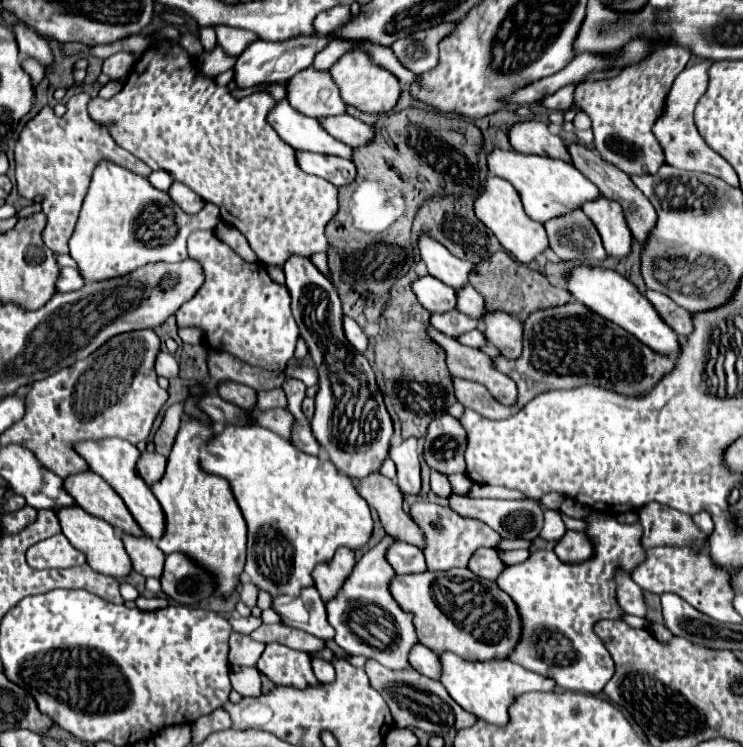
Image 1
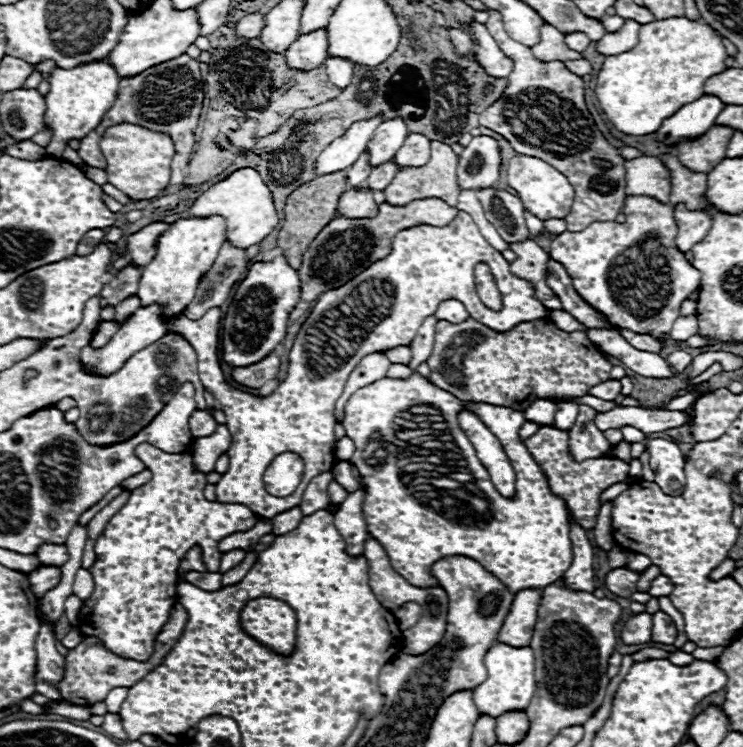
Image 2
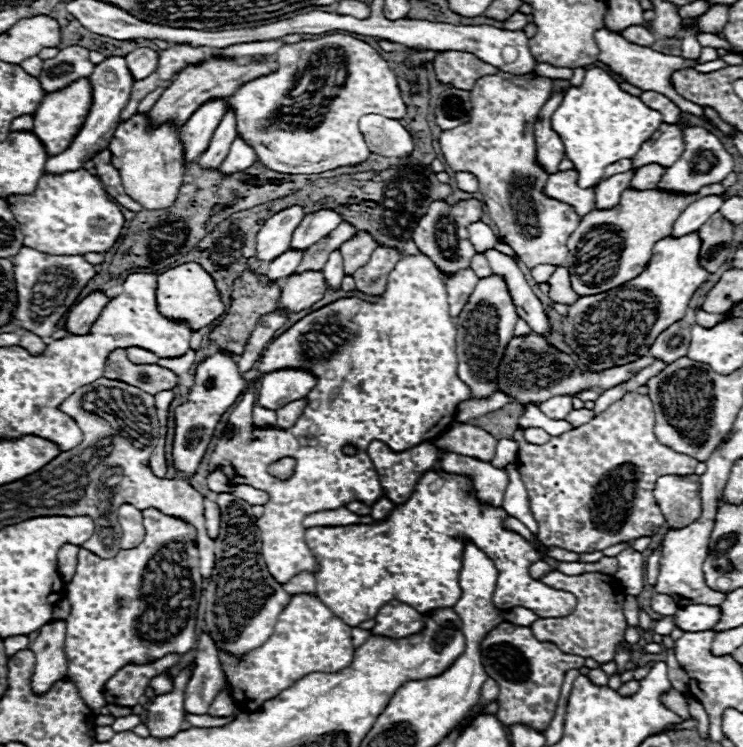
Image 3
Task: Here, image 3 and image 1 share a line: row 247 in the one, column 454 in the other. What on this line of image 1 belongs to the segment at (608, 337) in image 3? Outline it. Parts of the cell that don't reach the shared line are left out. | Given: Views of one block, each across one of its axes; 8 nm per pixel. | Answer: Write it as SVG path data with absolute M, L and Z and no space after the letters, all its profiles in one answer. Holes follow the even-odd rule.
M442 654L440 660L444 666L444 678L440 678L440 682L444 684L448 694L466 712L472 712L476 718L482 718L482 720L496 724L496 726L506 726L510 722L508 708L524 692L554 692L554 688L556 688L556 682L552 678L530 672L510 660L468 662L456 654Z

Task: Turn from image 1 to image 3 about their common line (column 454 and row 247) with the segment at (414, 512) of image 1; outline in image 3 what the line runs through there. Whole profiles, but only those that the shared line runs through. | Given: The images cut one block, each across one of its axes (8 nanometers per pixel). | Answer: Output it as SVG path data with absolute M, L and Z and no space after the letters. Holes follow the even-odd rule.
M498 72L484 76L476 80L470 90L470 120L440 134L440 148L446 164L454 172L472 172L478 178L480 194L498 228L500 240L512 246L528 268L538 264L564 264L568 256L566 240L580 222L580 216L570 204L550 200L544 194L550 174L544 172L536 160L534 122L552 94L552 84L552 78L538 74L512 76L508 72Z

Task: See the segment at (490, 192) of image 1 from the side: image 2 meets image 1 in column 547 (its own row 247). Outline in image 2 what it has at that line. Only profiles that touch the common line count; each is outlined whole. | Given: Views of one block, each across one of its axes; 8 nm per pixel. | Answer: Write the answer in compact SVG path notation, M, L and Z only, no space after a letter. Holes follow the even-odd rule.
M240 168L232 172L226 180L214 184L206 190L190 208L190 216L208 218L208 216L224 216L226 218L226 242L234 248L250 248L262 242L278 224L278 214L272 202L270 190L262 182L260 174L252 168Z

